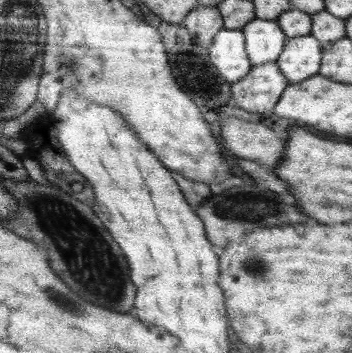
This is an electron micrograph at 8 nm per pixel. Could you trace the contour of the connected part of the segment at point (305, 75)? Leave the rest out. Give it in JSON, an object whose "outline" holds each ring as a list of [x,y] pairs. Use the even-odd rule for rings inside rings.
{"outline":[[[310,33],[286,41],[285,50],[275,63],[281,68],[289,84],[298,84],[320,72],[323,58],[324,47],[321,41]]]}

